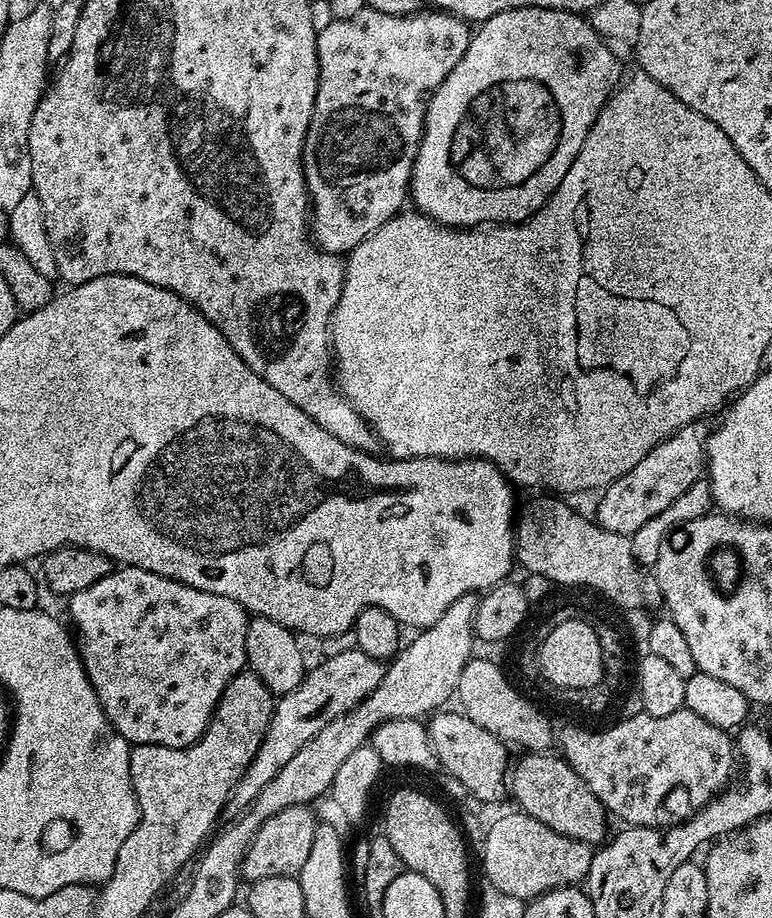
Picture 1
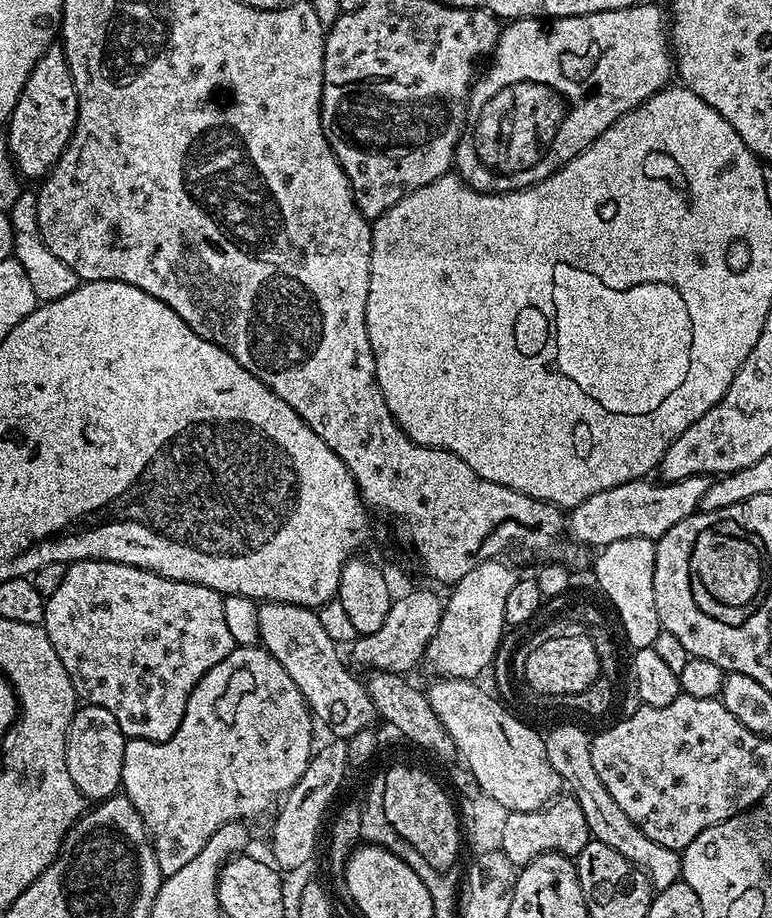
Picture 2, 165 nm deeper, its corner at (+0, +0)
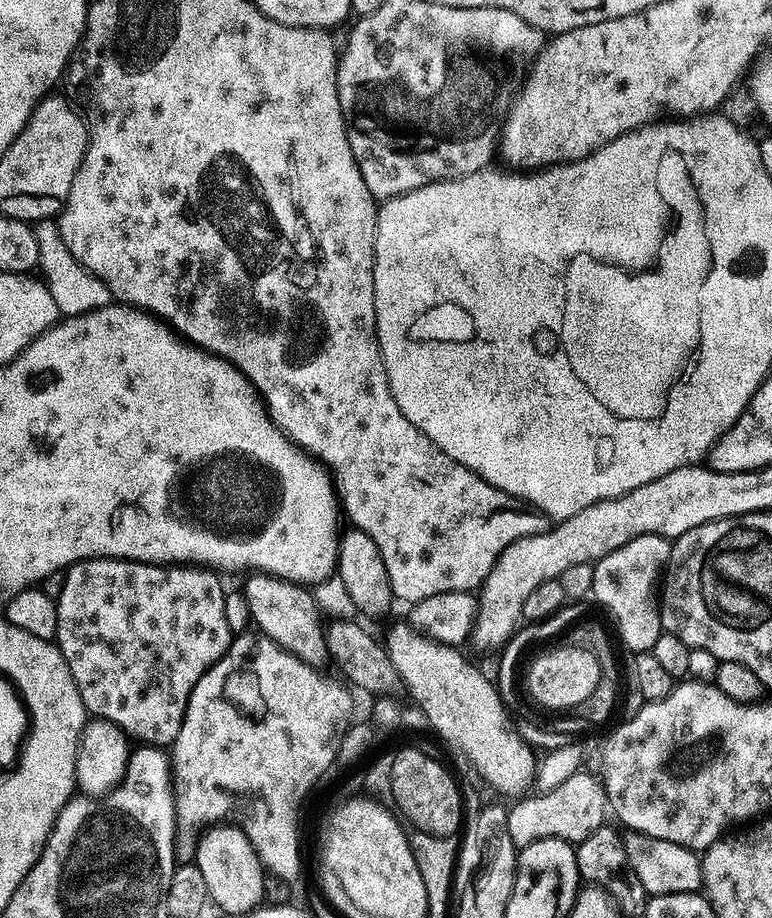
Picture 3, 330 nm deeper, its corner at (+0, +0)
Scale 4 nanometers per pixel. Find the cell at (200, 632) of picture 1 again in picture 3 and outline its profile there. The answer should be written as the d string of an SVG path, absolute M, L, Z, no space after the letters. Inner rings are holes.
M95 559L85 560L84 563L78 563L72 565L63 573L62 579L64 579L64 585L60 588L60 596L55 597L55 604L57 610L57 620L60 624L76 624L74 630L76 632L76 638L74 644L64 645L68 638L63 632L57 633L55 636L55 643L63 646L62 651L64 653L64 660L68 663L68 668L72 671L72 677L76 679L76 685L78 687L83 686L84 691L82 696L87 696L88 704L96 705L99 709L99 713L105 717L111 723L116 724L121 730L129 737L134 738L137 736L138 741L143 742L145 745L155 746L168 746L171 745L178 738L178 730L182 726L182 710L186 703L186 688L185 686L191 686L197 680L202 678L202 674L206 674L206 670L217 667L221 663L220 659L229 655L230 649L228 647L232 644L232 638L234 638L234 631L227 624L226 620L226 604L224 597L226 595L226 588L223 583L218 585L218 592L214 590L202 590L202 592L196 592L200 594L200 598L196 600L198 602L198 612L194 612L194 600L188 602L188 612L182 612L186 614L188 618L180 618L176 624L170 622L170 626L164 626L164 612L162 610L162 630L154 630L152 620L154 619L154 606L156 605L156 596L160 592L160 571L164 569L165 565L160 563L145 562L143 560L110 560L110 559Z

